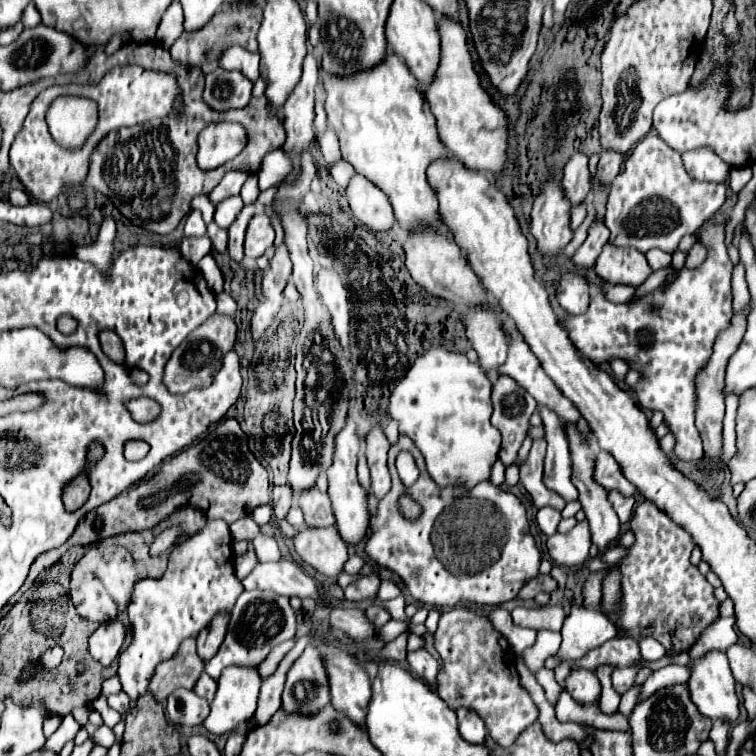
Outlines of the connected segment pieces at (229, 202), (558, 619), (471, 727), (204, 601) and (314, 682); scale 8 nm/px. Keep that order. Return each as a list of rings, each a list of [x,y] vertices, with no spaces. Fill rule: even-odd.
[[[237,195],[237,197],[227,197],[227,199],[223,199],[219,205],[217,205],[217,209],[215,209],[215,223],[219,225],[219,227],[229,227],[233,221],[235,221],[235,217],[239,215],[239,211],[243,209],[243,201],[241,201],[241,197]]]
[[[539,605],[539,607],[515,607],[511,611],[513,623],[531,629],[559,631],[565,621],[565,609],[561,605]]]
[[[457,709],[457,717],[459,717],[459,731],[461,731],[463,739],[467,739],[469,743],[483,743],[485,741],[487,727],[485,727],[483,719],[479,719],[479,715],[475,715],[475,711]]]
[[[207,521],[207,525],[185,543],[175,545],[169,555],[169,567],[161,579],[145,579],[135,585],[131,603],[127,607],[133,627],[131,645],[119,655],[119,679],[123,691],[135,701],[147,693],[149,677],[163,659],[171,659],[179,643],[187,637],[199,635],[215,613],[231,611],[243,585],[233,569],[231,531],[223,521]]]
[[[309,645],[287,673],[287,683],[283,691],[283,709],[287,713],[299,711],[301,715],[309,715],[323,709],[329,703],[329,699],[331,695],[327,671],[323,667],[321,653],[317,647]],[[297,687],[305,689],[303,693],[299,693],[299,699],[295,695]]]

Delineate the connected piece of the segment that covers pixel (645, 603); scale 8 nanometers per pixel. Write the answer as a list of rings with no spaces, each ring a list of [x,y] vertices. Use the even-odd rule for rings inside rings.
[[[645,501],[635,507],[635,515],[631,519],[631,531],[635,533],[637,541],[629,547],[629,555],[621,561],[621,573],[623,573],[623,607],[617,615],[611,615],[611,619],[619,625],[623,631],[623,637],[655,637],[661,641],[667,649],[667,655],[687,653],[699,635],[719,617],[719,601],[713,597],[713,587],[707,583],[705,575],[699,573],[695,565],[689,563],[691,551],[695,549],[695,543],[691,535],[677,523],[673,523],[667,513],[657,509],[651,501]]]

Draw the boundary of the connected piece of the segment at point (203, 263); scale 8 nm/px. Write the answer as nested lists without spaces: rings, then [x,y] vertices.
[[[213,255],[203,257],[203,259],[199,261],[199,265],[197,265],[197,267],[199,267],[201,275],[205,277],[207,285],[209,285],[215,293],[221,293],[221,291],[223,291],[223,275],[221,275],[221,269],[217,267],[217,263],[215,263]]]

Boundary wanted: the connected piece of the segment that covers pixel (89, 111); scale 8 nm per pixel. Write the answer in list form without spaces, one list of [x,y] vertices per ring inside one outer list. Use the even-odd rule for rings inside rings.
[[[59,97],[47,111],[47,125],[55,141],[67,149],[85,143],[95,129],[97,103],[85,97]]]

